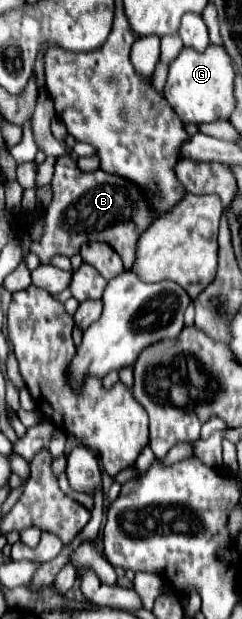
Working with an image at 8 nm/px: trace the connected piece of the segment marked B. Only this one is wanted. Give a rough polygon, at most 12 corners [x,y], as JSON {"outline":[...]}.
{"outline":[[56,160],[40,264],[106,242],[132,268],[154,222],[120,176]]}

